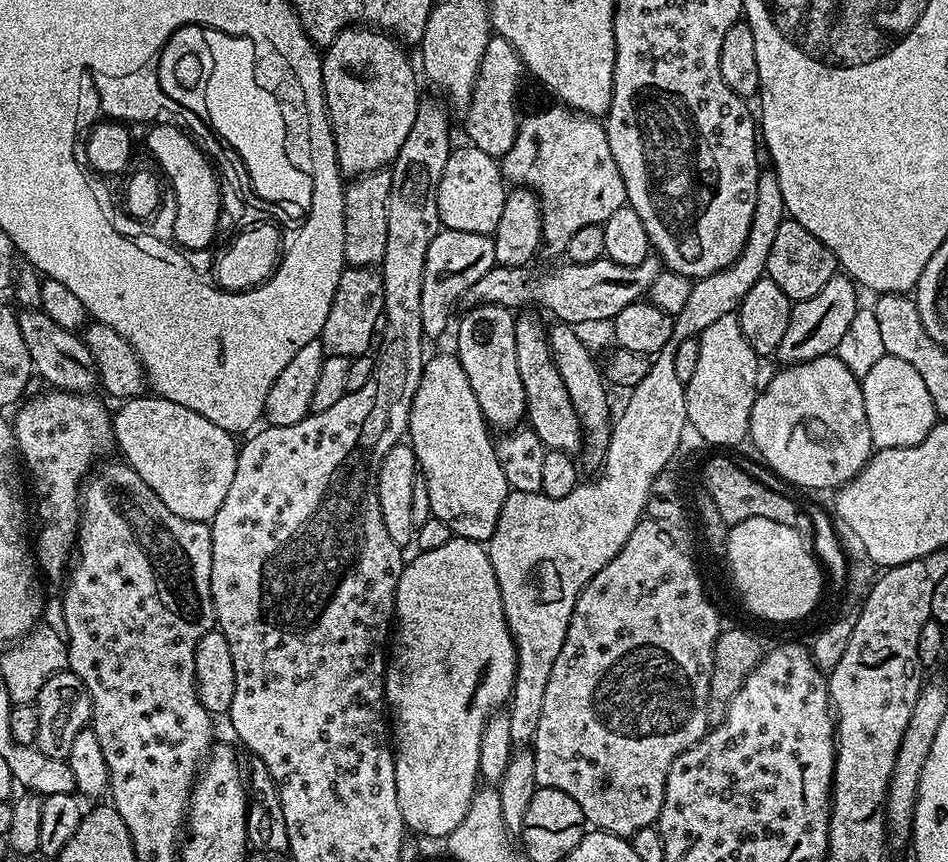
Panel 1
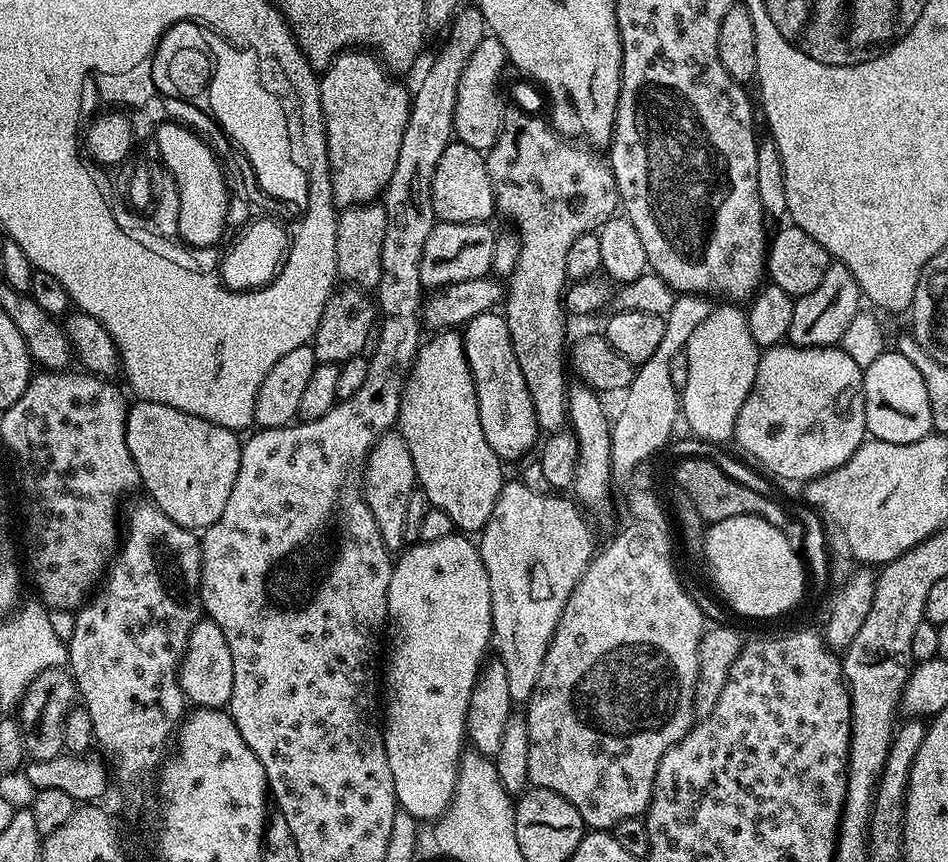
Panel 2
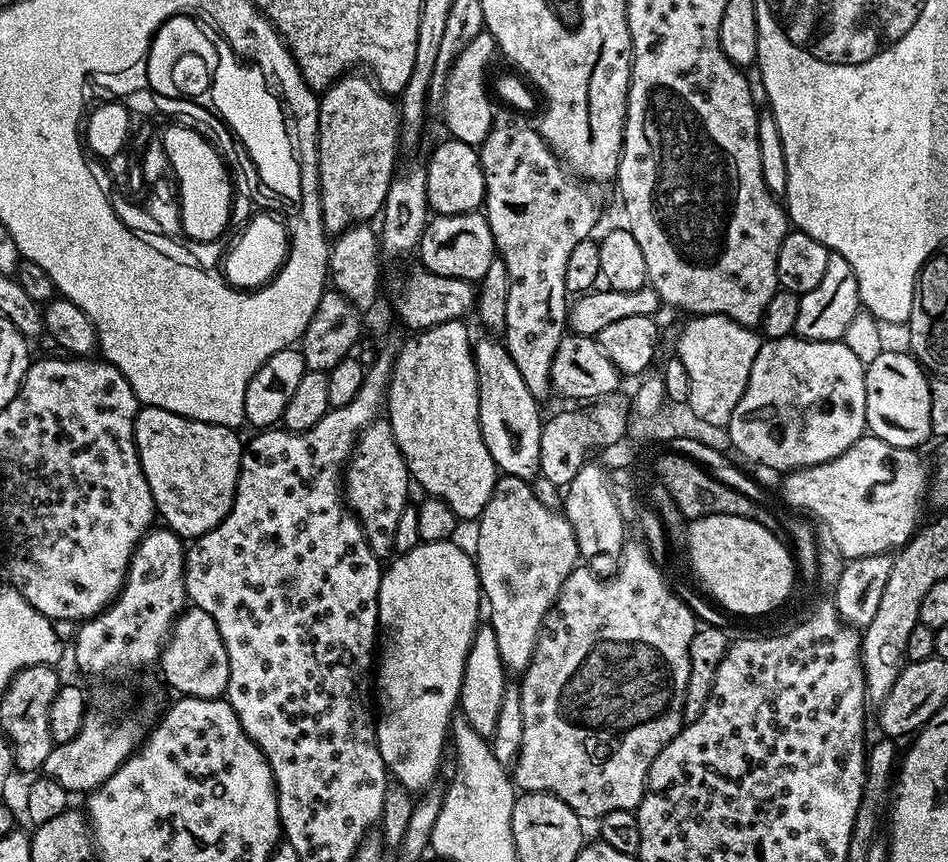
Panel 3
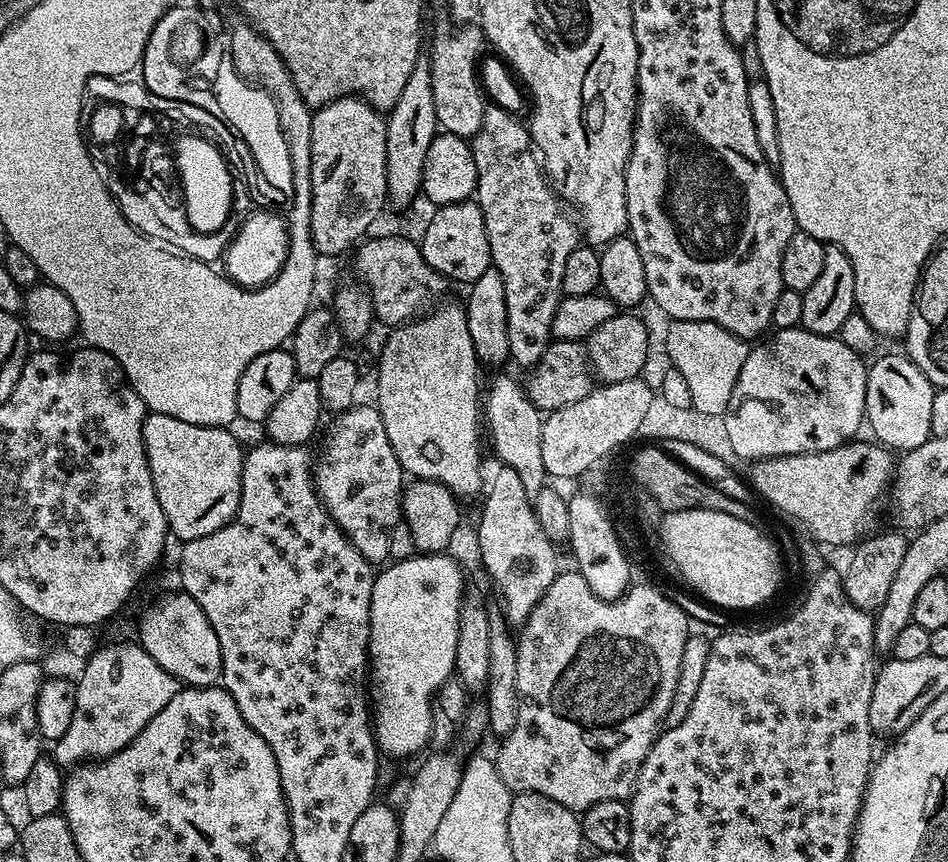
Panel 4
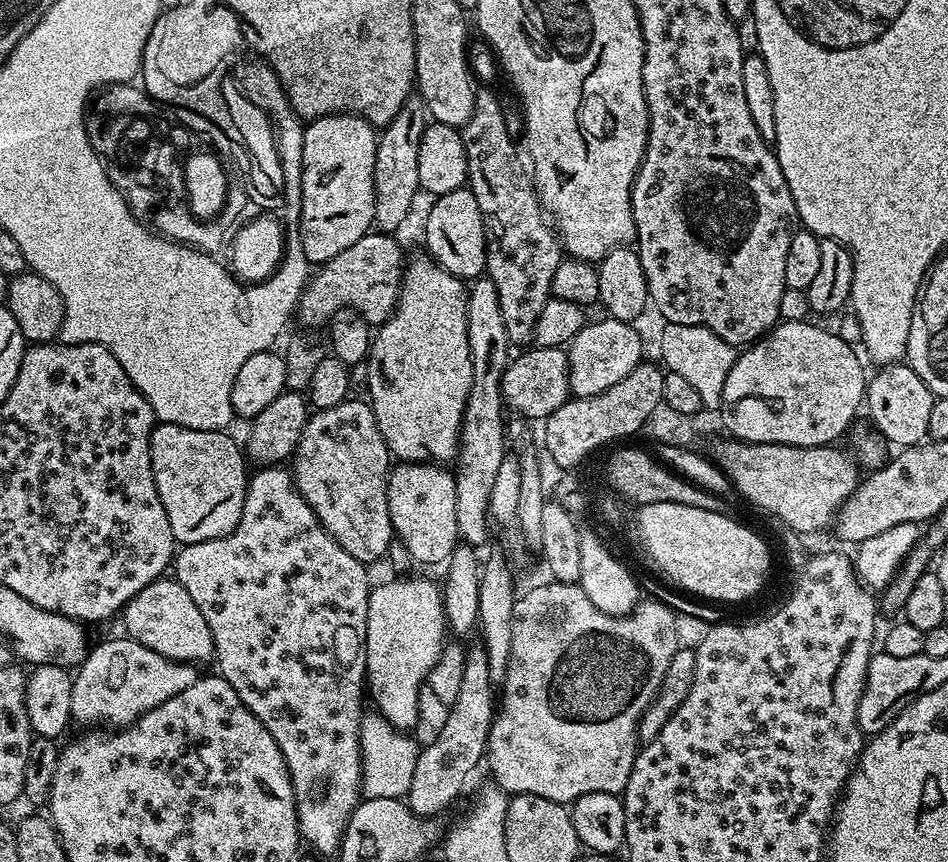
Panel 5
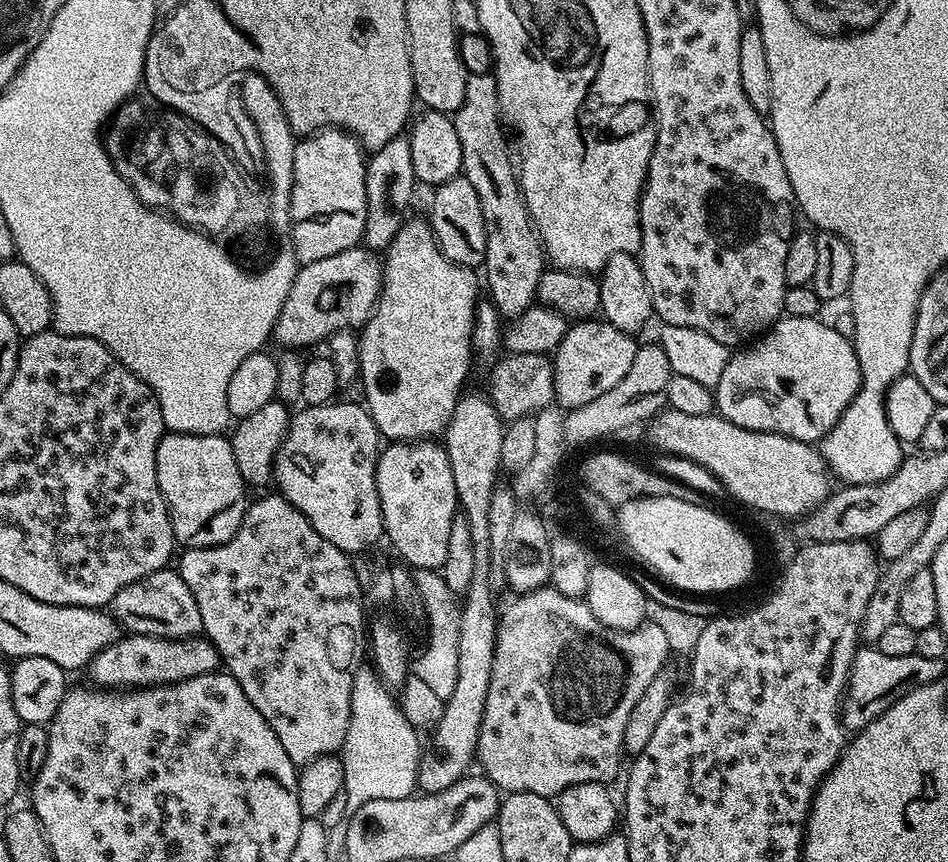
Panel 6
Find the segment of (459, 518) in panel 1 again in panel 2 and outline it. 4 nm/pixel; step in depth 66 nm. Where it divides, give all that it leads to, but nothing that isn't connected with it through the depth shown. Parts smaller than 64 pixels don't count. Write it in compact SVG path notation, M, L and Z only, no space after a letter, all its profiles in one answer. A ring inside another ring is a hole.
M444 330L433 336L436 336L433 340L425 339L421 343L408 381L404 383L398 431L406 446L410 446L416 483L427 503L435 511L445 512L452 519L453 529L476 534L486 526L506 475L500 469L500 457L490 450L490 442L482 434L476 391L461 333Z

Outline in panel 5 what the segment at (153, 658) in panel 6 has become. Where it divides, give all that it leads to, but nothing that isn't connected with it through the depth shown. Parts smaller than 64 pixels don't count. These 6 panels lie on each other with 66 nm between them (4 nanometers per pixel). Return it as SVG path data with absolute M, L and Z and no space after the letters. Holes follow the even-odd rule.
M127 638L89 647L88 655L72 677L72 719L77 725L88 724L84 726L99 725L96 724L99 720L104 726L131 726L142 713L174 698L174 694L186 690L186 686L194 686L198 678L196 668L195 663L174 660Z

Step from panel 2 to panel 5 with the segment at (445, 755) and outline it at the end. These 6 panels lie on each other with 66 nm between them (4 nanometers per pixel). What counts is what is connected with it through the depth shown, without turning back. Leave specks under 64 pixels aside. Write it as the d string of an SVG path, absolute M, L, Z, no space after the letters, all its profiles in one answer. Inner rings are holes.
M417 574L397 575L385 584L371 589L366 610L366 692L376 703L375 711L396 729L412 730L418 718L420 689L425 687L432 667L438 662L446 645L446 621L444 619L444 593L441 585L428 576Z

